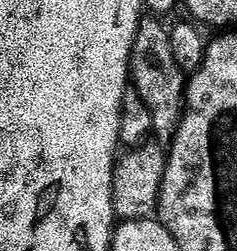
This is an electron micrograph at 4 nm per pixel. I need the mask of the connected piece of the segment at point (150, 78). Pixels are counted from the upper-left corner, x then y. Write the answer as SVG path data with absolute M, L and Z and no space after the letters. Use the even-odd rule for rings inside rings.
M144 18L138 24L136 38L132 42L130 55L130 80L133 88L144 98L144 106L152 114L153 135L159 141L169 142L182 120L186 102L187 73L176 66L176 58L172 55L170 28L161 19ZM159 136L159 137L158 137Z

